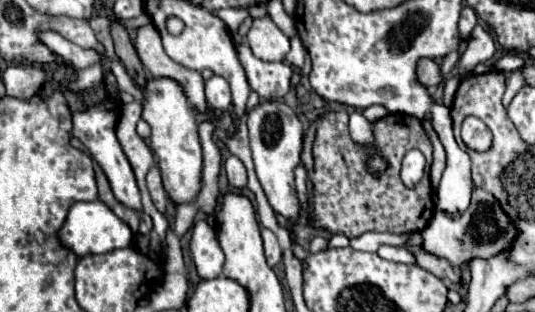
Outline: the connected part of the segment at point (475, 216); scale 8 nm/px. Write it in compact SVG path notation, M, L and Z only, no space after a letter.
M475 187L471 205L461 217L431 219L431 223L423 229L421 247L439 259L447 259L453 269L461 269L473 257L489 259L489 257L495 257L497 253L509 251L515 239L517 239L517 227L513 225L511 217L501 209L499 201L491 193Z

